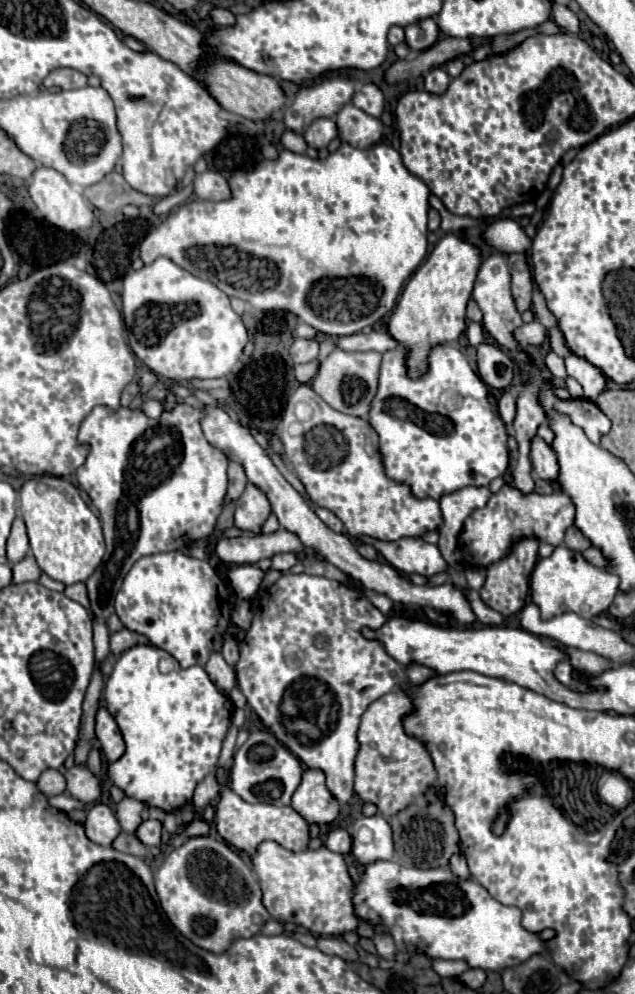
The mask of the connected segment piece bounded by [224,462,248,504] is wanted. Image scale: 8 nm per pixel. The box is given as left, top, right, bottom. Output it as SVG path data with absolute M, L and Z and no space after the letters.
M234 462L228 466L228 492L226 492L226 498L224 502L230 504L234 500L240 498L240 494L244 492L244 486L246 486L246 474L242 470L242 466L236 466Z

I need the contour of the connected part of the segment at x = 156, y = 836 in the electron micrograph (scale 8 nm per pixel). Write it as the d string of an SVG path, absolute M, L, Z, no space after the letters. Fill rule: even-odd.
M144 820L140 824L136 836L146 846L160 846L160 840L162 840L162 822L160 820Z

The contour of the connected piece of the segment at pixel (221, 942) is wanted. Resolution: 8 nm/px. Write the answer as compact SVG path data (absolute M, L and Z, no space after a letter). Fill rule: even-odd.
M198 836L170 852L154 876L162 910L170 922L196 946L224 952L234 938L250 938L270 918L262 906L260 884L252 868L226 842Z

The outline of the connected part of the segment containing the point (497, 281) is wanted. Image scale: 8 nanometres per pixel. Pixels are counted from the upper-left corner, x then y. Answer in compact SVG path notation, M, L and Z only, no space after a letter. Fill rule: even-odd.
M492 254L490 258L486 258L482 262L482 268L478 272L478 278L476 278L476 284L474 284L474 292L472 292L472 298L476 300L476 304L480 306L480 310L484 312L484 330L506 350L510 352L518 352L518 346L512 338L512 330L522 326L522 318L520 314L516 312L516 306L514 306L514 300L512 300L512 294L510 294L510 272L508 272L508 266L506 266L506 260L500 256L500 254Z

